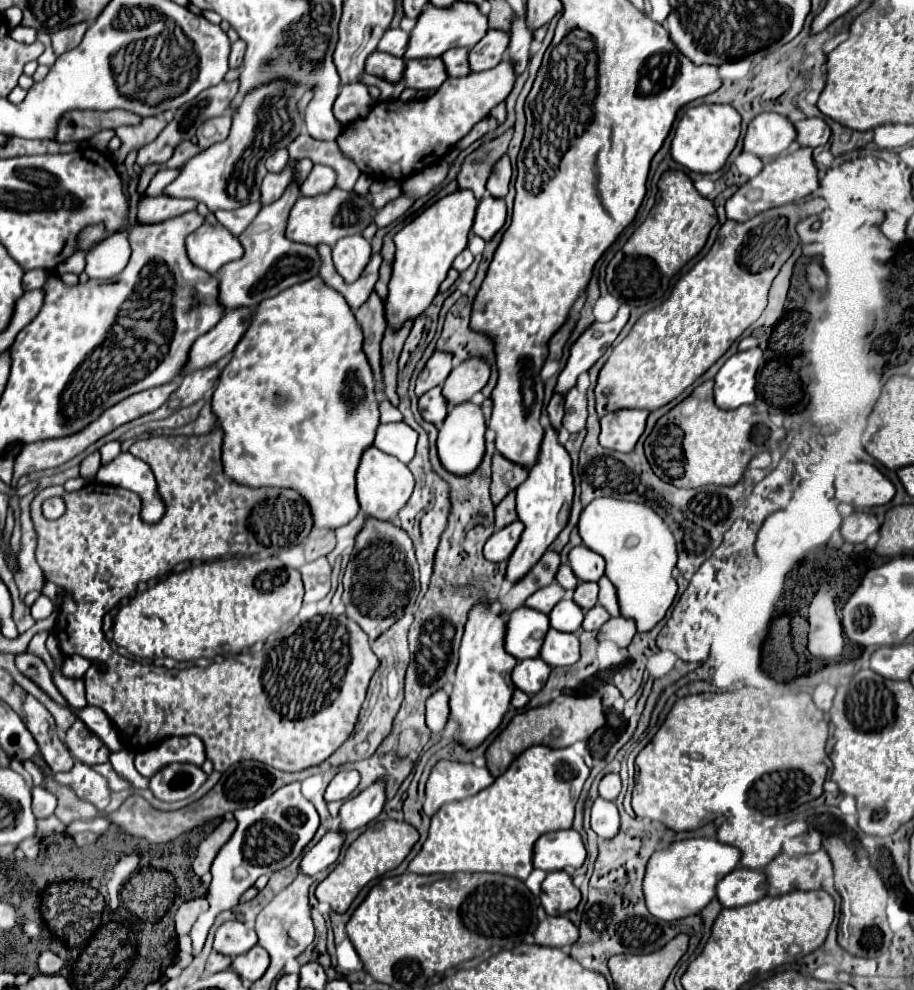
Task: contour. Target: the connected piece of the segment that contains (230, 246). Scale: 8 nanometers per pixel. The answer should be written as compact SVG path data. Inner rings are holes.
M202 223L198 231L186 237L186 251L196 267L212 275L216 275L222 265L240 259L244 253L238 239L226 227L210 227L208 223Z

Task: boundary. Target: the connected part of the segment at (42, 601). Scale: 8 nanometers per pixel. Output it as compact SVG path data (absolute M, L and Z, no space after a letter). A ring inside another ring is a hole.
M40 595L40 597L36 599L36 603L32 605L32 617L34 617L36 621L48 619L48 617L52 615L52 611L54 611L54 601L48 599L46 595Z

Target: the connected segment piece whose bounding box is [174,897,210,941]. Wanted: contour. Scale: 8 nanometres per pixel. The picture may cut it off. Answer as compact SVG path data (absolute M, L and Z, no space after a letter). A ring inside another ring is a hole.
M206 897L190 899L190 901L186 901L186 903L180 905L180 909L178 909L178 913L176 913L174 919L176 919L176 933L178 933L178 937L182 941L188 939L190 929L196 923L198 915L204 913L204 911L208 911L208 907L210 905L208 905Z

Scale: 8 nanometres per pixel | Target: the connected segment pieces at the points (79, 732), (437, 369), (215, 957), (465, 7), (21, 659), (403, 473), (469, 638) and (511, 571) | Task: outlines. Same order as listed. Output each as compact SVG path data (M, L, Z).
M76 721L70 731L64 737L64 743L68 745L70 753L80 759L82 763L96 765L96 763L106 763L110 757L108 747L94 735L82 721Z
M436 351L436 353L428 359L426 367L422 369L422 373L420 373L418 379L416 379L416 395L422 397L422 395L428 393L430 389L442 385L442 383L446 381L446 377L450 375L452 367L454 367L452 355L442 355L442 353Z
M216 951L210 953L208 957L208 963L206 963L206 971L208 973L218 973L218 971L224 971L226 967L230 967L230 957L224 957L224 955L218 955Z
M458 1L454 7L448 7L448 9L438 9L432 3L428 3L422 15L418 17L414 31L410 33L404 59L410 61L410 59L440 57L452 47L474 47L486 35L486 31L488 31L488 19L472 3Z
M25 652L15 657L15 664L18 670L28 679L32 679L54 703L58 703L60 707L68 707L66 699L60 695L60 691L52 683L52 675L47 666L39 657L30 652Z
M370 445L360 459L356 483L358 483L358 487L356 487L358 489L358 503L364 509L364 513L374 515L378 519L388 519L388 521L392 521L398 515L398 511L406 505L406 501L410 499L412 489L414 489L414 477L410 473L408 465L404 465L394 455L380 451L374 445Z
M484 599L476 601L472 611L468 613L460 647L460 663L456 667L454 689L450 695L450 719L458 721L458 741L468 749L478 747L500 725L516 689L510 675L518 661L510 653L506 653L504 635L506 619L502 617L502 613Z
M548 425L540 445L540 455L534 467L530 469L528 479L516 489L516 511L518 519L524 523L526 529L520 537L520 543L516 545L514 553L508 559L508 571L506 571L508 579L518 581L532 569L534 563L538 563L538 559L552 545L562 527L566 527L572 509L572 497L574 497L572 459L568 451L558 443L558 433Z

